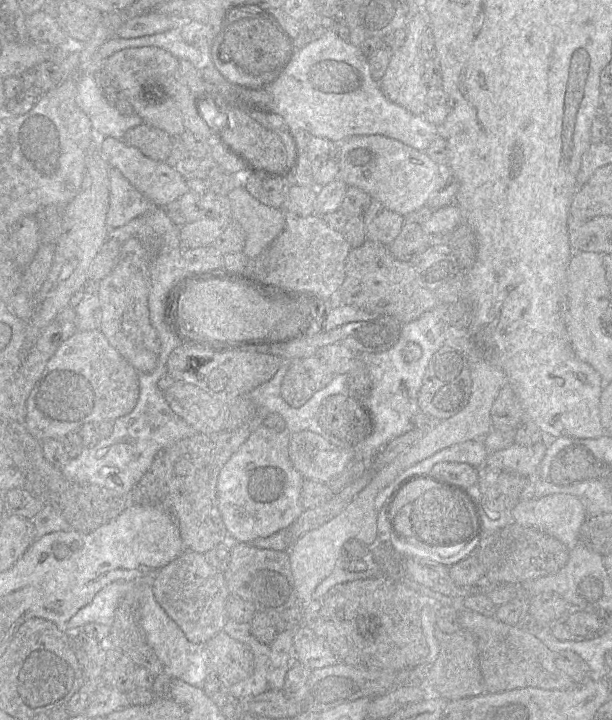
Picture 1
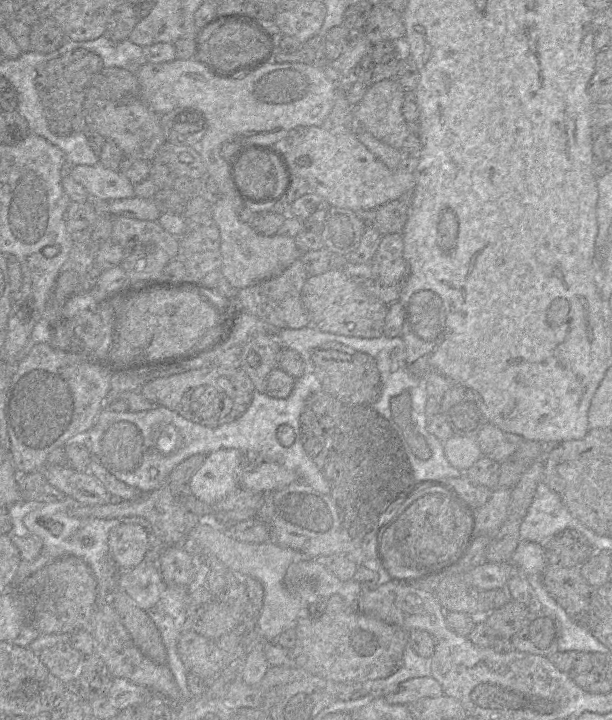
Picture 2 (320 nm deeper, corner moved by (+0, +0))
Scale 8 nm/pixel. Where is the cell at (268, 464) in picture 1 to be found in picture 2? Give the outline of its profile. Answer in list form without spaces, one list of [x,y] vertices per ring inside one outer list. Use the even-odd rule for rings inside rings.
[[[234,448],[209,453],[188,482],[191,493],[207,504],[215,504],[238,489],[243,455]]]

